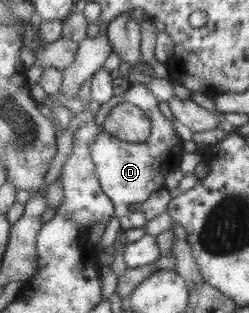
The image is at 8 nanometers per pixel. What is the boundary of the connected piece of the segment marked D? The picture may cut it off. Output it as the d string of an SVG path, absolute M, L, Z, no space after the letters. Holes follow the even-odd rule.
M129 84L123 95L113 95L108 101L101 104L99 110L93 115L99 132L94 142L88 146L93 161L96 177L98 178L102 193L109 197L113 205L113 215L118 218L121 229L142 228L147 222L144 212L139 206L146 198L158 188L163 187L166 173L179 169L179 161L183 155L183 141L172 129L170 120L162 116L156 106L156 96L148 91L144 84ZM118 103L132 103L141 109L150 122L150 135L143 143L127 143L108 135L101 125L110 113L110 109Z

